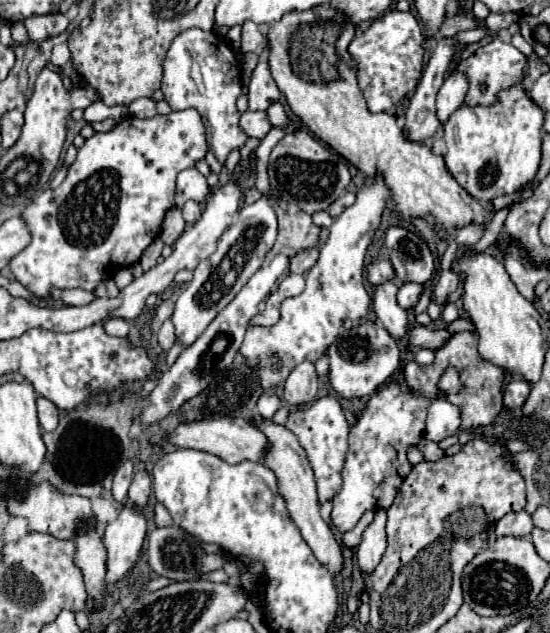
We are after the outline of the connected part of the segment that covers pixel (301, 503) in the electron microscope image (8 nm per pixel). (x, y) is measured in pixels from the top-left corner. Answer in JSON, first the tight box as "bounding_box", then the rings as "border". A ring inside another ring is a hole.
{"bounding_box":[257,418,343,574],"border":[[[261,418],[257,428],[267,436],[267,450],[263,454],[263,464],[275,472],[277,482],[279,482],[279,494],[283,496],[293,522],[299,526],[301,536],[305,538],[309,548],[315,552],[317,560],[329,568],[329,572],[333,572],[333,574],[341,572],[341,568],[343,568],[341,548],[333,536],[333,530],[329,528],[329,524],[323,522],[323,518],[319,514],[319,500],[317,500],[317,486],[315,486],[313,470],[311,470],[311,464],[305,456],[305,450],[299,444],[297,436],[291,430],[287,430],[285,426],[279,426],[273,420],[265,420],[265,418]]]}

